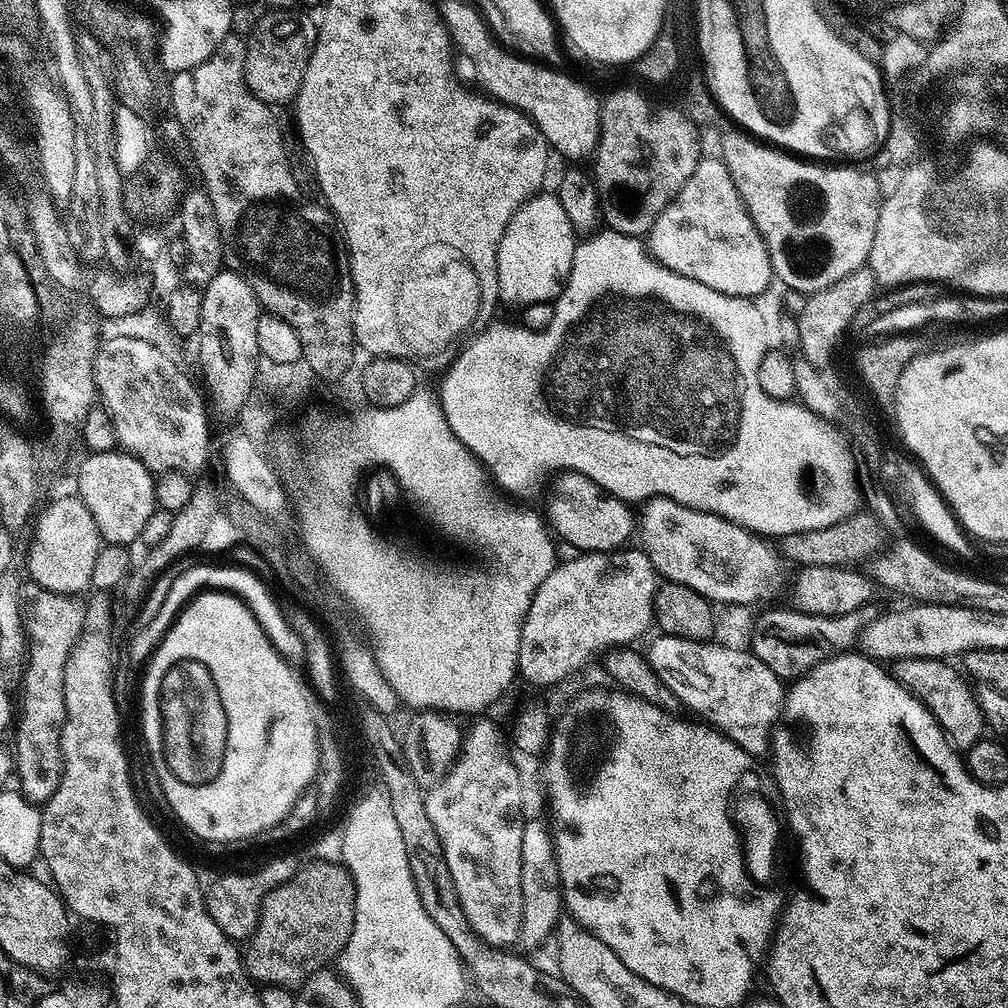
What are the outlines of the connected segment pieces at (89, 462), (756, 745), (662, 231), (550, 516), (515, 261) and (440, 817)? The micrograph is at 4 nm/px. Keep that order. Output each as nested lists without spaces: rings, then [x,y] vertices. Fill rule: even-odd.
[[[123,450],[94,452],[85,455],[82,470],[78,474],[79,498],[90,510],[100,531],[100,538],[106,544],[135,545],[142,534],[142,526],[156,512],[156,485],[153,473],[129,456]]]
[[[665,634],[657,637],[649,646],[648,652],[646,651],[648,665],[670,690],[674,690],[681,705],[687,711],[689,708],[690,711],[697,712],[700,715],[697,717],[706,721],[716,731],[730,737],[749,758],[767,757],[773,743],[773,733],[784,711],[785,681],[776,676],[774,670],[770,670],[770,666],[766,666],[766,662],[759,660],[751,650],[728,649],[717,642],[687,640]]]
[[[705,155],[700,159],[686,186],[658,214],[646,240],[651,255],[660,264],[727,296],[760,298],[756,296],[762,295],[774,280],[766,242],[752,221],[738,186],[734,186],[730,170],[717,157],[715,160]]]
[[[567,472],[559,480],[548,504],[546,520],[561,541],[564,539],[566,543],[573,544],[581,553],[614,552],[629,543],[627,540],[632,532],[634,536],[634,518],[632,522],[632,512],[628,509],[631,507],[625,501],[608,495],[590,478],[577,472]]]
[[[551,191],[532,196],[510,218],[498,246],[498,286],[503,303],[523,306],[552,302],[559,296],[574,262],[578,233],[572,227],[562,202]]]
[[[476,718],[472,729],[462,736],[462,751],[452,769],[440,783],[427,789],[424,801],[426,814],[438,830],[442,850],[446,854],[446,866],[450,866],[450,878],[454,878],[454,890],[458,890],[458,902],[466,910],[470,926],[483,940],[496,948],[515,945],[522,926],[522,834],[526,821],[524,814],[524,784],[520,772],[510,759],[500,753],[500,732],[488,718]]]

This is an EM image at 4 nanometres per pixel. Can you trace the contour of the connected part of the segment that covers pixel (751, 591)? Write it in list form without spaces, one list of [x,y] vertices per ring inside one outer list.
[[[656,497],[645,503],[642,520],[639,519],[639,535],[642,548],[650,558],[657,573],[665,580],[692,587],[698,594],[717,605],[745,604],[756,606],[759,600],[772,600],[784,588],[785,557],[772,548],[765,537],[738,526],[733,520],[722,518],[690,506],[682,506],[668,497]]]

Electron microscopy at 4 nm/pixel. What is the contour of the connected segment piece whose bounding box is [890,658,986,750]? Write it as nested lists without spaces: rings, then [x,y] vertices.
[[[902,658],[891,661],[890,671],[892,677],[911,696],[918,698],[928,707],[930,714],[948,737],[949,744],[957,750],[967,750],[985,735],[986,725],[973,689],[970,686],[968,689],[967,682],[948,664],[951,663],[947,659]]]

